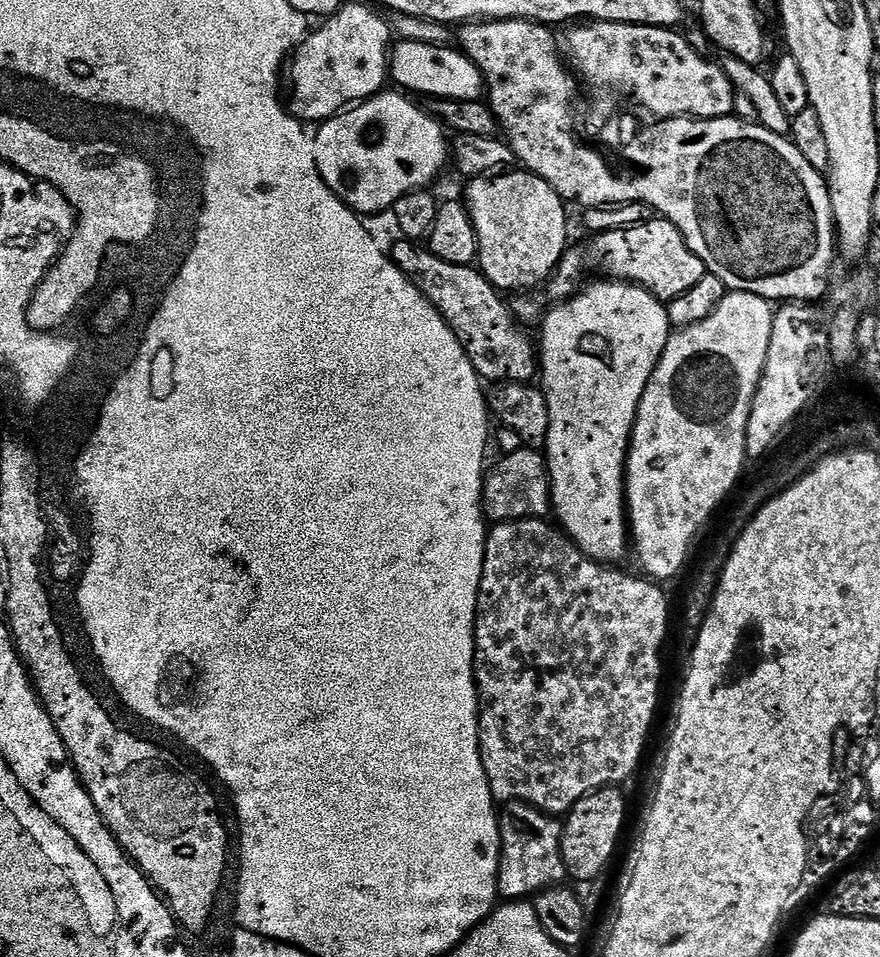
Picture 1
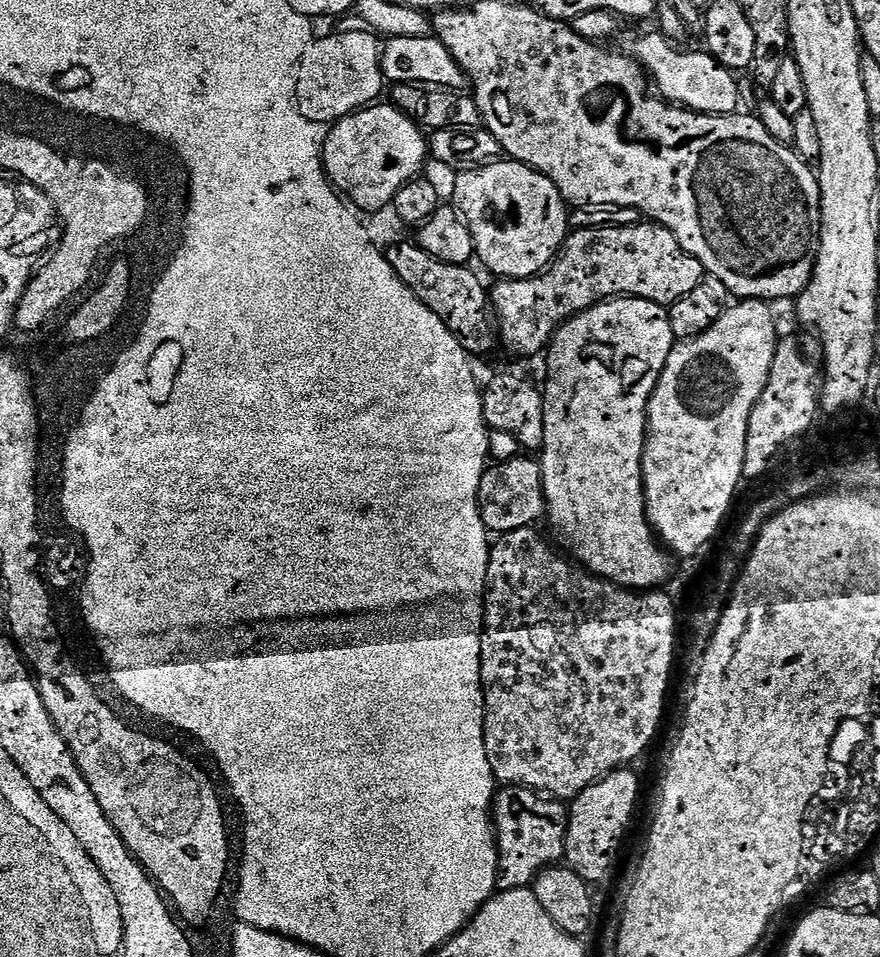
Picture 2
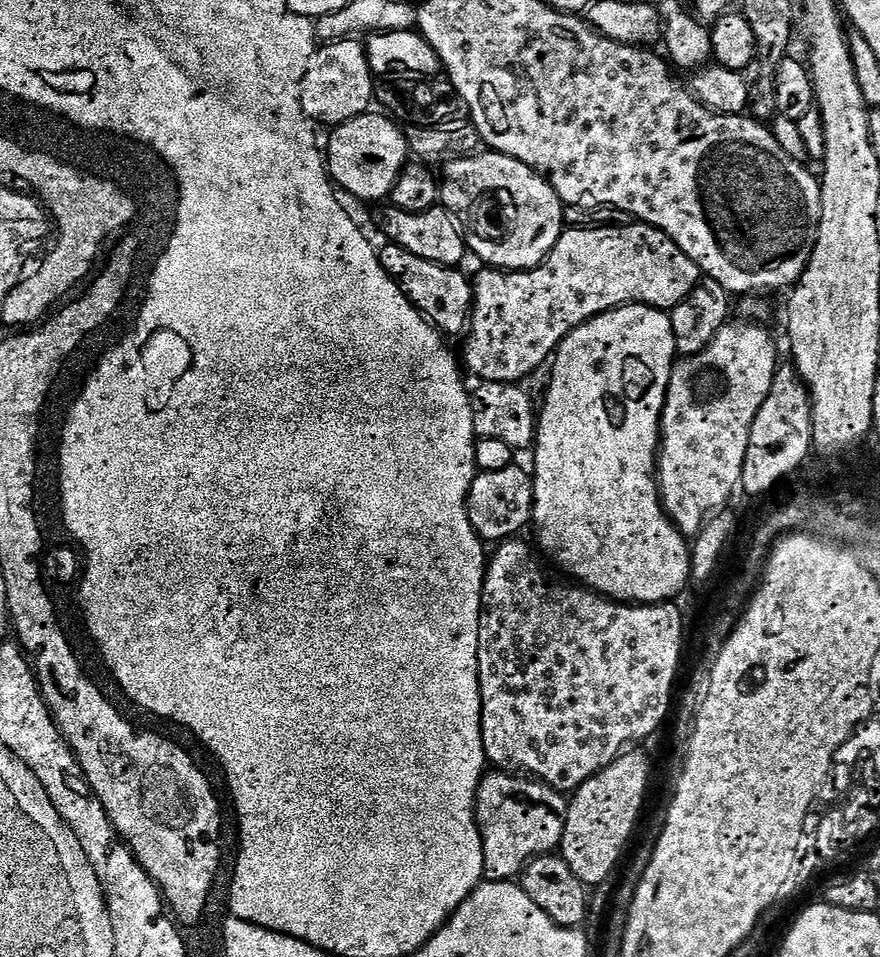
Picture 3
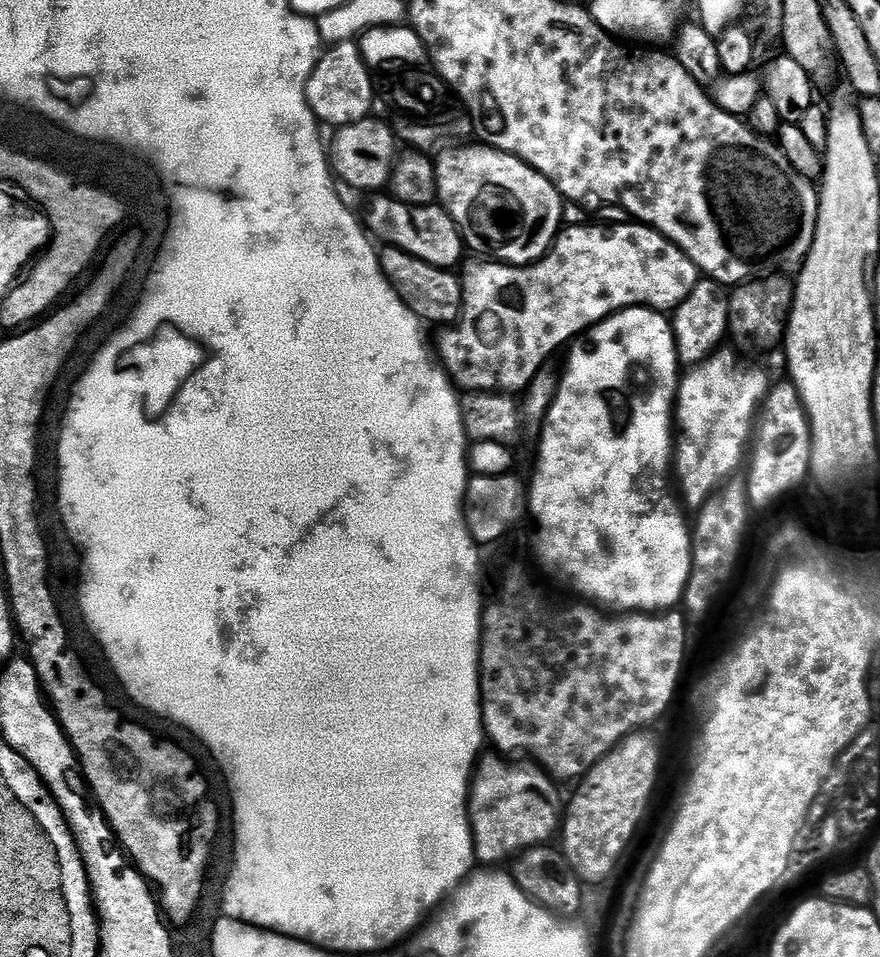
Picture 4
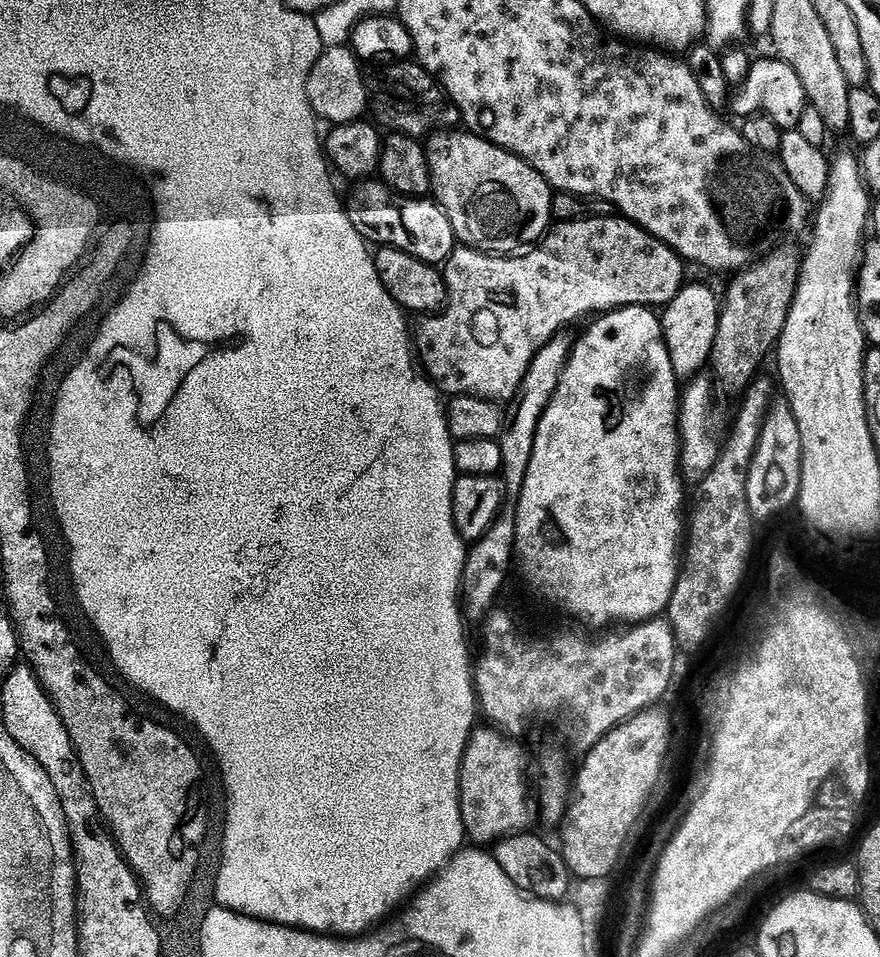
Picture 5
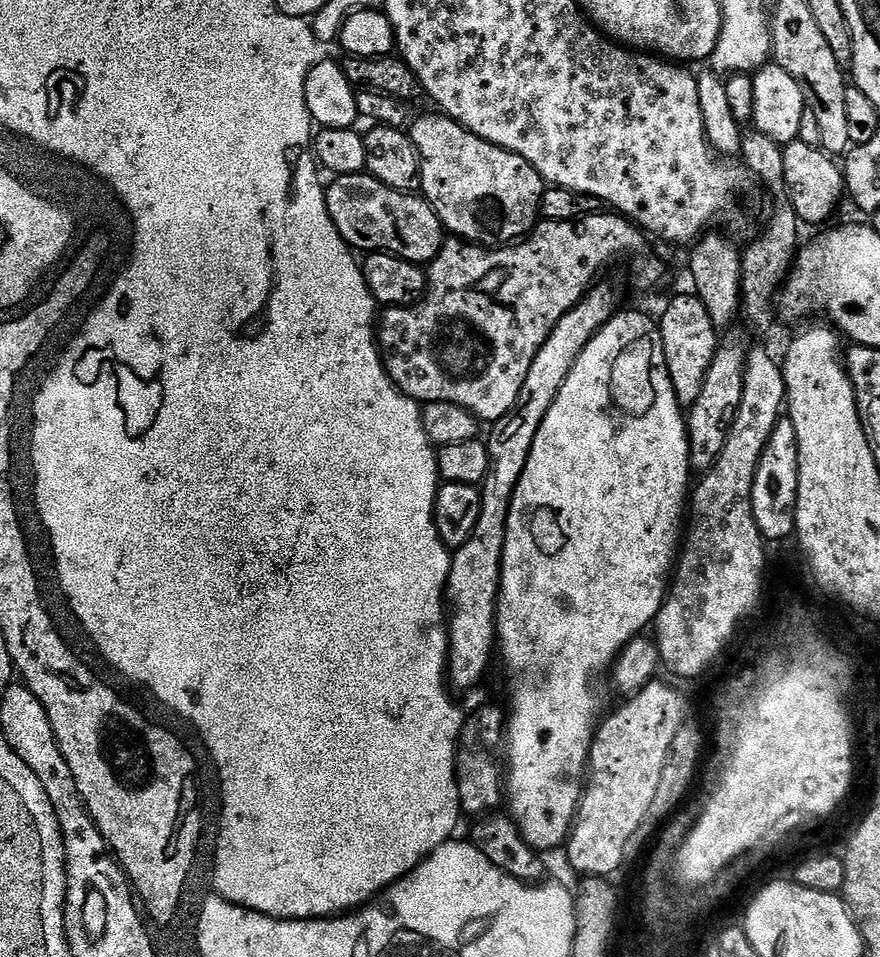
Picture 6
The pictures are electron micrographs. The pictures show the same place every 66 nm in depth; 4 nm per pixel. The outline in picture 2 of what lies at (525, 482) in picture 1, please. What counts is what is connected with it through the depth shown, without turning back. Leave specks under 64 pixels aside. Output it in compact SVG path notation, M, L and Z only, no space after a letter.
M524 459L505 460L485 467L478 490L478 503L484 527L493 533L503 534L519 528L530 528L537 523L535 520L545 519L542 470L535 459Z

